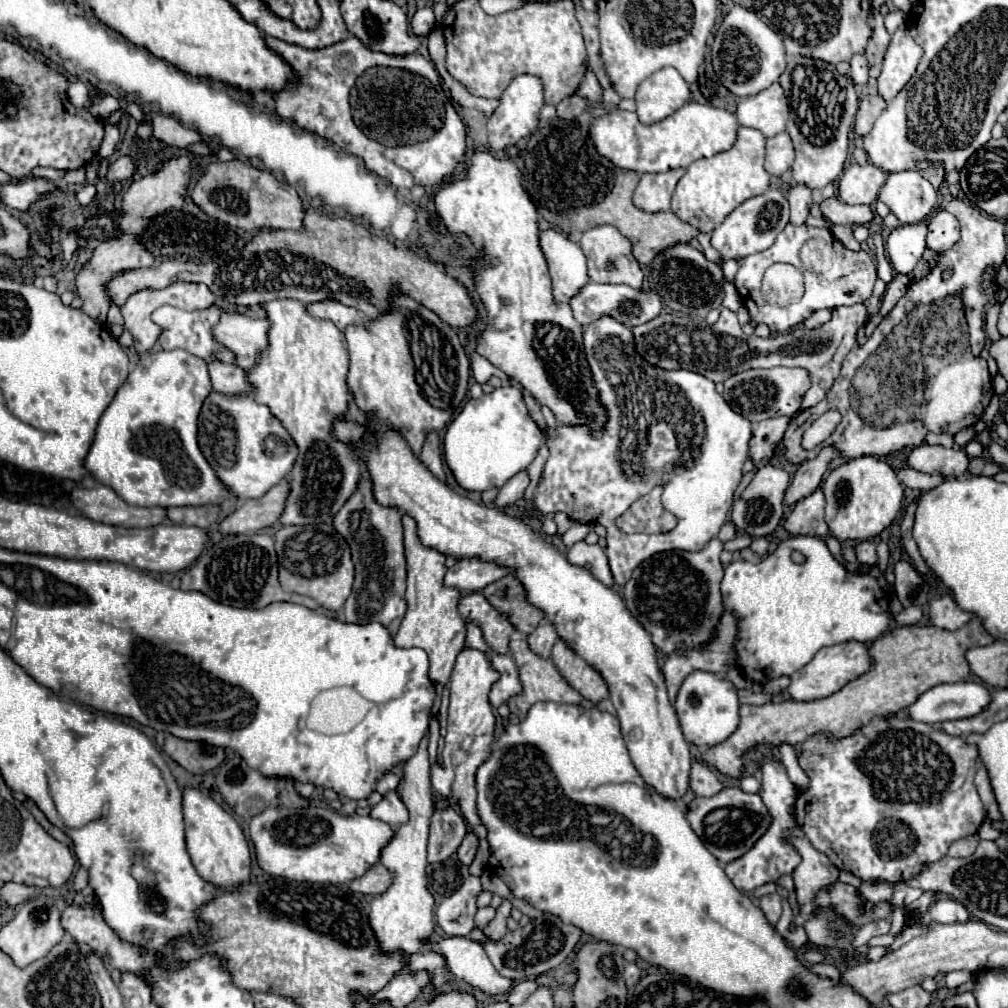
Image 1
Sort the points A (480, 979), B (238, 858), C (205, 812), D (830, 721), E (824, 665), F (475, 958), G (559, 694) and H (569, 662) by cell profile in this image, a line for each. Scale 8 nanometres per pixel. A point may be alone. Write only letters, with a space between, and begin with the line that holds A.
A F
B C
D
E
G
H

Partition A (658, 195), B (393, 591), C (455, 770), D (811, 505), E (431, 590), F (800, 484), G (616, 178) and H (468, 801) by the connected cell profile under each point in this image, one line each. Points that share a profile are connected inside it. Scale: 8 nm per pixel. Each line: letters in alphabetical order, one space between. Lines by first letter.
A
B
C H
D
E
F
G

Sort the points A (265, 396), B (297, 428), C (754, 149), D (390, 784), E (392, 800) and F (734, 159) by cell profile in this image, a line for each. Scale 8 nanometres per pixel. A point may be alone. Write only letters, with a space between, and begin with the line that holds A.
A B
C F
D
E

